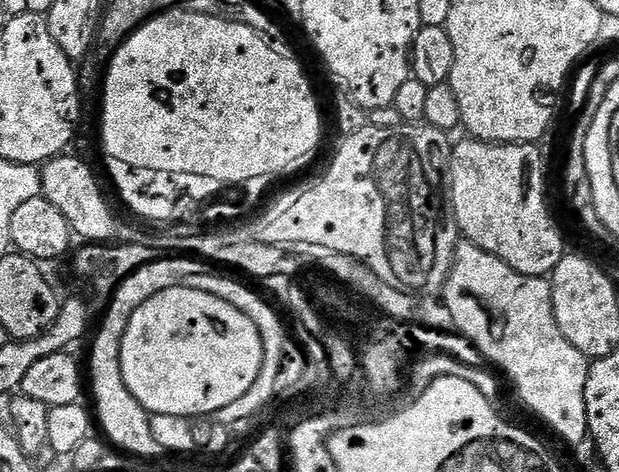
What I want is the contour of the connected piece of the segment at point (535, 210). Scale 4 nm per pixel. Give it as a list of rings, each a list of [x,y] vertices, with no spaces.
[[[464,138],[454,148],[448,164],[448,188],[452,191],[452,212],[456,215],[459,235],[467,243],[494,254],[506,262],[506,266],[518,270],[518,274],[547,277],[566,255],[566,248],[544,201],[544,156],[539,147],[536,144],[490,144],[487,140]]]

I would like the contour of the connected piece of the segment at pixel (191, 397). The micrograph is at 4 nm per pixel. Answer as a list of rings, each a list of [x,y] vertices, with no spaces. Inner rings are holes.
[[[183,286],[162,290],[162,294],[154,294],[150,302],[142,302],[142,306],[138,306],[122,338],[120,361],[122,378],[130,394],[134,394],[136,401],[148,413],[152,416],[174,414],[189,418],[211,417],[222,410],[222,406],[238,402],[250,386],[258,383],[260,371],[266,368],[264,343],[258,326],[254,326],[242,310],[230,306],[230,302],[222,302],[222,298],[214,298],[214,294],[202,294],[202,290],[190,290]]]

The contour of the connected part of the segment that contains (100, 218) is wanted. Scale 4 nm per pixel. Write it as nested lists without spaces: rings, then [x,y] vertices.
[[[61,154],[43,165],[40,177],[42,178],[41,193],[58,210],[62,210],[66,222],[70,222],[73,233],[77,237],[81,236],[84,242],[108,242],[113,239],[116,232],[116,220],[112,217],[112,212],[108,209],[108,200],[104,197],[104,192],[100,189],[100,184],[96,181],[96,176],[92,173],[92,168],[84,160],[79,160],[76,156]]]

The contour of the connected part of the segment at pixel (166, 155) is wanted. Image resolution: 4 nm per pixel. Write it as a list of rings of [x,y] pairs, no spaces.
[[[165,10],[141,24],[112,53],[110,63],[108,77],[104,80],[102,152],[112,152],[112,156],[120,156],[120,160],[127,164],[136,164],[140,168],[164,168],[164,172],[200,172],[200,176],[212,176],[212,180],[248,180],[248,176],[264,176],[264,172],[287,173],[291,164],[310,155],[320,144],[320,108],[316,105],[316,96],[303,66],[283,56],[276,46],[245,24],[187,10]]]

